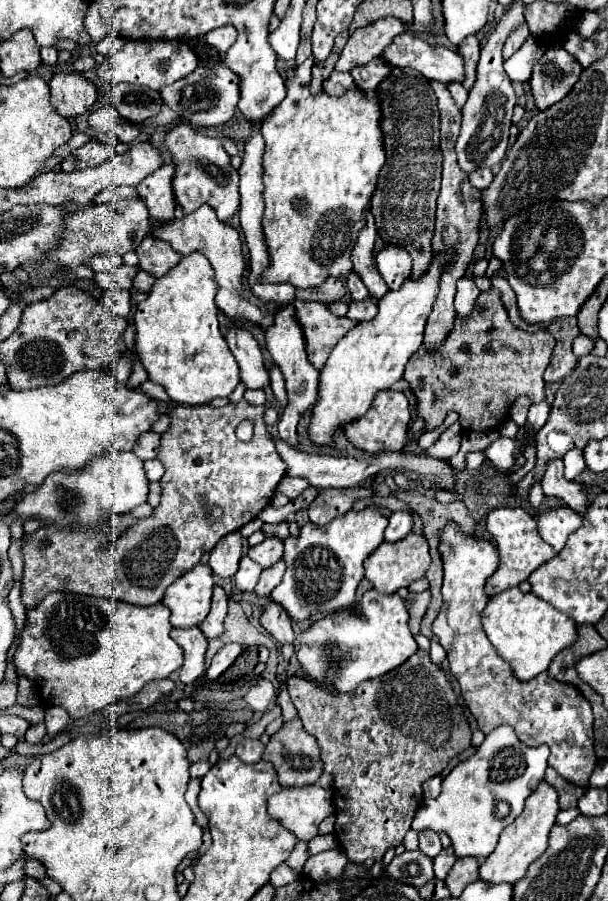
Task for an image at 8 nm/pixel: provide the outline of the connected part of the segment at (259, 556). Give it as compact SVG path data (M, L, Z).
M266 538L262 544L252 546L252 548L248 550L248 556L250 556L256 564L260 564L262 568L270 568L270 566L274 566L278 560L282 560L282 556L284 556L282 552L284 552L284 544L282 544L280 538Z

